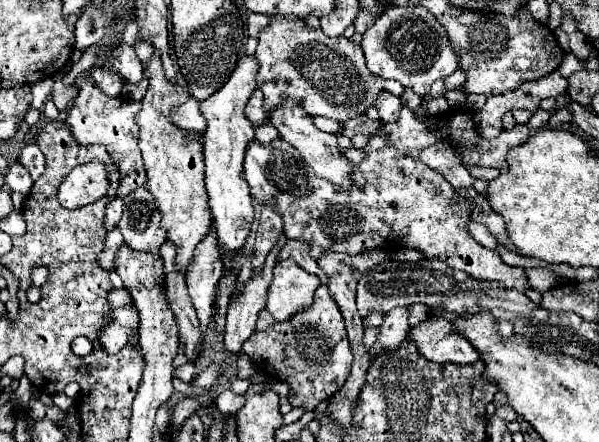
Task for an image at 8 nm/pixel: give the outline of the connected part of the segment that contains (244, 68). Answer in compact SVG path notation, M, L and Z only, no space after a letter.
M243 56L233 70L231 78L217 90L217 94L209 96L201 102L201 114L207 120L207 130L203 138L203 154L205 154L205 186L209 194L209 208L213 214L213 226L218 240L229 252L241 250L251 224L253 224L253 198L249 194L249 184L243 178L243 154L247 144L255 138L255 130L251 122L245 118L243 108L249 100L249 92L257 88L255 82L257 62L253 56Z

